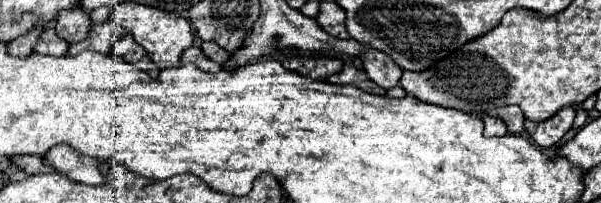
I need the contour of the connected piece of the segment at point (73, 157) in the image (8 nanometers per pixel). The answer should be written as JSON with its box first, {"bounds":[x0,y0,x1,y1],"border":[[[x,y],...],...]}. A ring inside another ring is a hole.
{"bounds":[45,145,107,185],"border":[[[55,145],[47,155],[45,161],[53,165],[59,173],[67,175],[69,179],[85,185],[103,185],[107,175],[99,171],[101,161],[89,155],[81,155],[79,151],[71,149],[69,145]]]}

